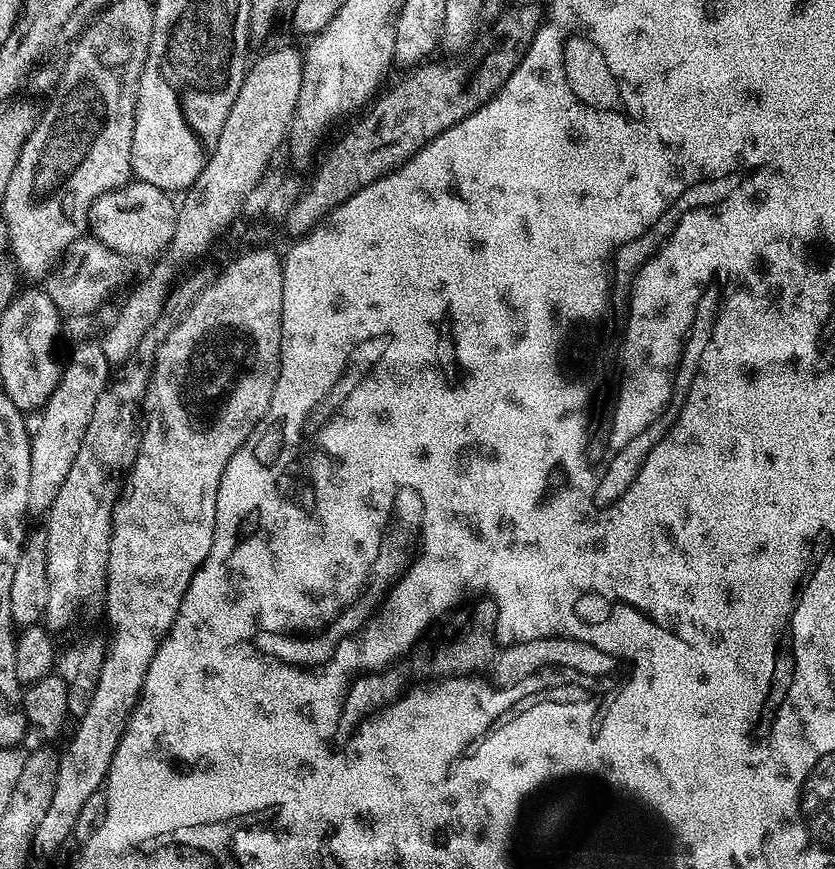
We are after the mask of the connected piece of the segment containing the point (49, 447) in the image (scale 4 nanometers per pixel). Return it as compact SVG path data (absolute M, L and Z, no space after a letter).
M99 339L84 340L68 356L68 365L63 365L60 381L47 393L48 405L40 420L40 433L32 441L32 465L30 466L30 501L33 505L47 506L58 494L66 474L78 452L80 440L90 422L91 411L98 396L110 379L110 362Z

